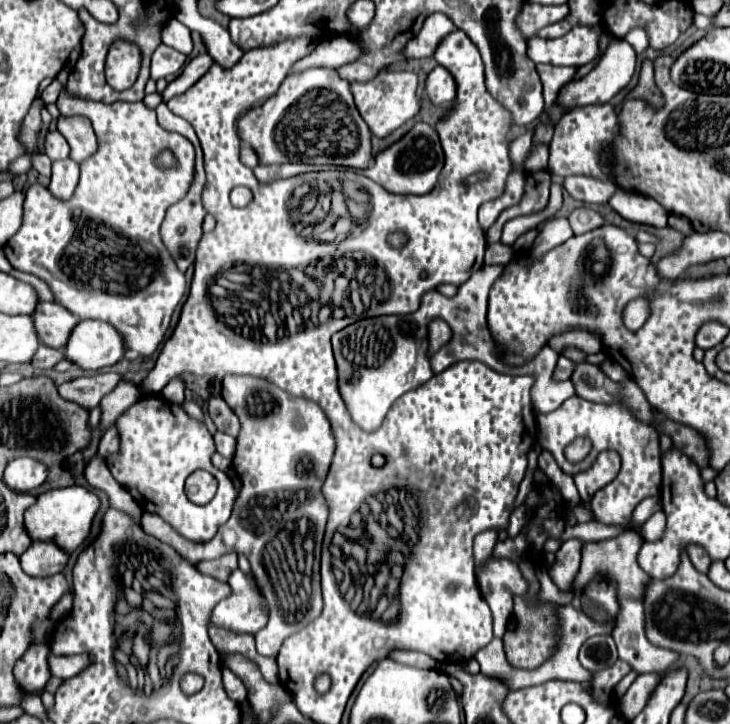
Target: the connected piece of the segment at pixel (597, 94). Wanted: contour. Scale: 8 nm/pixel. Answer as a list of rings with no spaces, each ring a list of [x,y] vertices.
[[[613,38],[613,42],[607,46],[607,54],[601,56],[599,64],[597,64],[587,76],[579,78],[579,80],[567,82],[567,86],[563,86],[560,89],[555,104],[566,109],[592,104],[605,104],[605,102],[609,102],[621,88],[625,88],[625,86],[629,84],[631,76],[635,74],[635,66],[637,66],[637,54],[635,54],[635,50],[631,48],[631,44],[627,44],[625,40]]]

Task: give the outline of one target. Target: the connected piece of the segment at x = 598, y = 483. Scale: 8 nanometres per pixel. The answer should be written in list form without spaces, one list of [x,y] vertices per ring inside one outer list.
[[[601,452],[593,468],[573,476],[577,490],[581,494],[581,500],[589,500],[595,494],[595,490],[607,486],[617,476],[617,472],[619,472],[619,454]]]

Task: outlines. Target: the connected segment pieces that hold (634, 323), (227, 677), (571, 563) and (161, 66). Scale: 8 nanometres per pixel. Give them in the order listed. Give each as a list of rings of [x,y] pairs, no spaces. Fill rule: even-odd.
[[[637,298],[637,300],[631,300],[625,308],[625,326],[629,330],[639,330],[643,326],[643,322],[647,320],[647,314],[649,312],[649,302],[647,298]]]
[[[223,668],[223,684],[225,684],[225,690],[227,690],[229,698],[233,698],[235,702],[245,700],[245,686],[229,668]]]
[[[571,538],[563,542],[555,554],[555,564],[549,568],[549,576],[561,590],[571,588],[571,582],[581,564],[581,548],[583,548],[583,540]]]
[[[161,44],[161,46],[153,52],[151,78],[153,78],[153,80],[159,80],[159,78],[167,78],[167,76],[177,74],[177,72],[183,68],[185,60],[187,60],[185,54],[177,52],[177,50],[171,48],[171,46]]]

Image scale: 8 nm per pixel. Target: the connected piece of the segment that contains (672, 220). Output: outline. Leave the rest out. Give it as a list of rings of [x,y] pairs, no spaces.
[[[671,214],[671,216],[669,216],[669,226],[675,228],[675,230],[679,230],[681,234],[689,234],[689,232],[691,232],[691,224],[689,224],[689,220],[683,218],[683,216]]]

